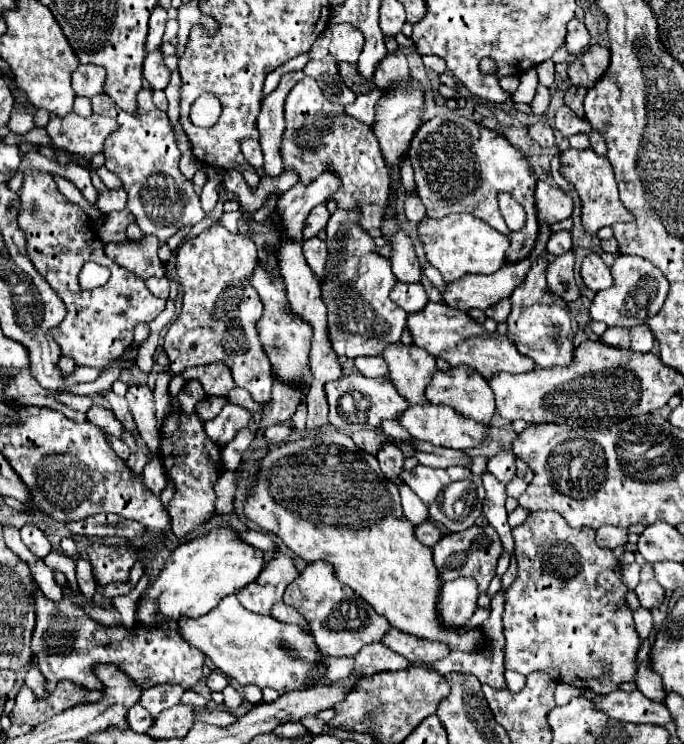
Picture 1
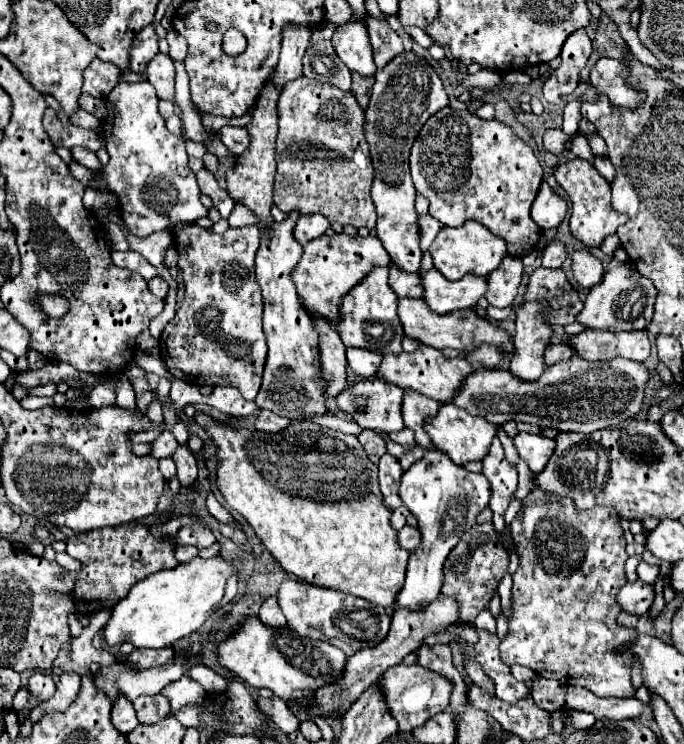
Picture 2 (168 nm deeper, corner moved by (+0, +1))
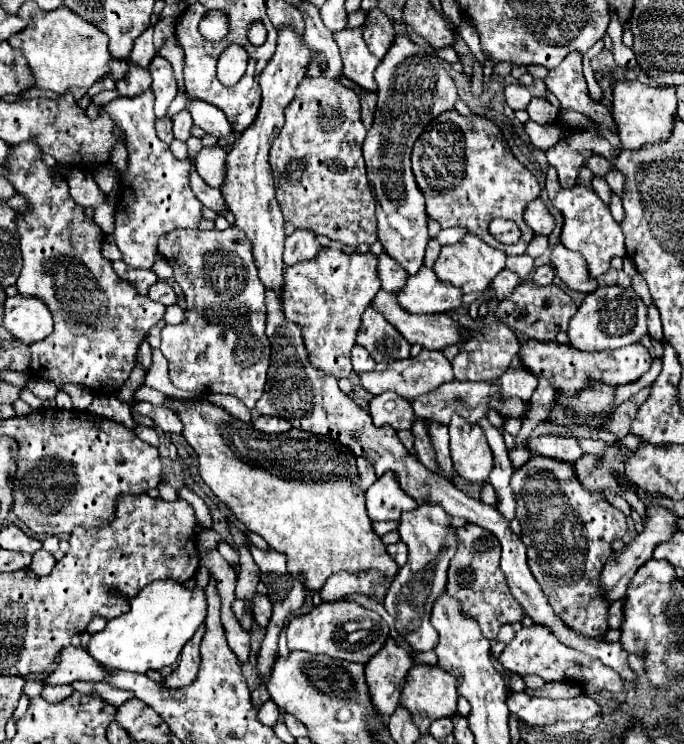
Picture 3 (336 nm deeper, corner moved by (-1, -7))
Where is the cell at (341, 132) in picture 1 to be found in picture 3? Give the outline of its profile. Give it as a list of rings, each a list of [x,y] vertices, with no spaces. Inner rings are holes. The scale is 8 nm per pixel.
[[[324,76],[304,78],[298,84],[294,100],[284,110],[284,116],[284,128],[280,130],[270,148],[276,200],[284,214],[284,222],[292,222],[294,228],[300,230],[314,230],[316,234],[324,234],[348,246],[358,246],[362,242],[374,244],[378,240],[374,196],[366,178],[366,166],[362,158],[362,142],[366,136],[366,128],[360,120],[360,102],[356,92]]]

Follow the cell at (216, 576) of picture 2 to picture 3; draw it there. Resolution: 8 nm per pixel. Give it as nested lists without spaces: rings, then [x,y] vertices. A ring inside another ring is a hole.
[[[158,580],[144,586],[124,616],[108,620],[102,632],[92,634],[88,654],[106,668],[118,668],[144,674],[146,670],[162,670],[176,662],[184,644],[194,636],[206,620],[206,592],[202,588],[188,590],[174,580]]]

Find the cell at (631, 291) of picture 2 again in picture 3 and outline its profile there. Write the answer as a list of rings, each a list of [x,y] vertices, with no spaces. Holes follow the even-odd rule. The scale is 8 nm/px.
[[[618,284],[598,286],[594,292],[590,292],[584,298],[576,316],[572,316],[570,320],[570,328],[568,328],[570,344],[584,352],[622,348],[628,344],[636,344],[642,340],[642,336],[648,334],[646,316],[648,316],[648,306],[642,302],[642,298],[632,288],[624,288]]]

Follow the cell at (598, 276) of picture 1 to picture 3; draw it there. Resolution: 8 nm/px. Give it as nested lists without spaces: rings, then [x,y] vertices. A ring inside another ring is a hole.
[[[562,244],[552,248],[552,266],[570,290],[588,294],[598,288],[598,282],[592,276],[588,276],[586,260],[576,252],[566,250]]]

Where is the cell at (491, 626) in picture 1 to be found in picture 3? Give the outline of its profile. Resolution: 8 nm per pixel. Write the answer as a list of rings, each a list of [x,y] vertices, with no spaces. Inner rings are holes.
[[[510,692],[506,704],[510,708],[510,714],[516,714],[518,720],[524,720],[532,726],[546,726],[562,720],[586,722],[594,716],[602,716],[600,704],[596,704],[586,694],[568,700],[548,700],[548,698],[526,696],[526,692]]]

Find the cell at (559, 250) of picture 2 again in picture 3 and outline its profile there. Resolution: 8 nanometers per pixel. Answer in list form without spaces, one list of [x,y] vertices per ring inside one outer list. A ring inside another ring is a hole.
[[[540,266],[534,270],[534,282],[540,286],[548,286],[554,280],[554,268],[552,266]]]

